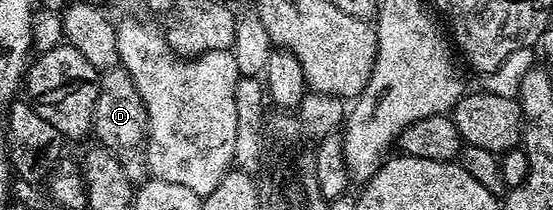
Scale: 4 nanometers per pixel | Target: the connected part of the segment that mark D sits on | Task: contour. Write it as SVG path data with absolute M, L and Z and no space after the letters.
M124 66L106 70L98 80L96 105L93 108L94 136L98 137L100 146L108 148L120 159L120 166L134 185L144 184L148 178L146 147L148 145L148 121L146 107L130 72Z

